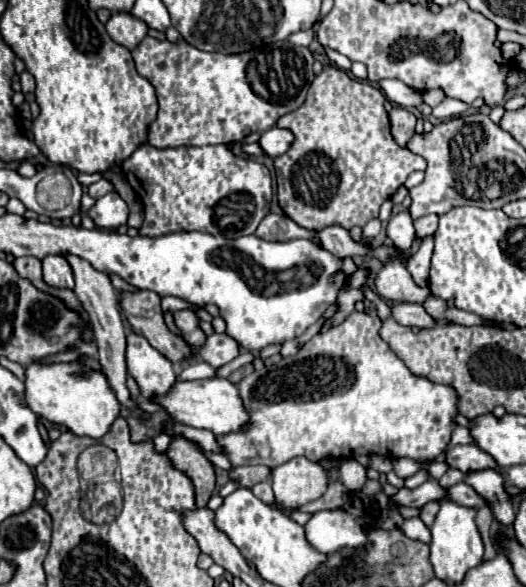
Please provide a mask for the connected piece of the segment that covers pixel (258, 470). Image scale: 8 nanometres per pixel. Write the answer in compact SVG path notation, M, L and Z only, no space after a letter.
M243 466L243 468L233 468L229 470L229 478L237 480L241 486L251 488L257 482L267 480L267 466Z

